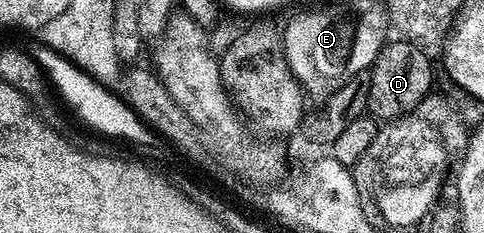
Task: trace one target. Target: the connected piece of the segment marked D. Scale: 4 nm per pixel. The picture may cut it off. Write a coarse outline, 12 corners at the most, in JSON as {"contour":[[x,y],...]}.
{"contour":[[408,40],[379,49],[367,112],[414,113],[432,91],[432,61]]}

